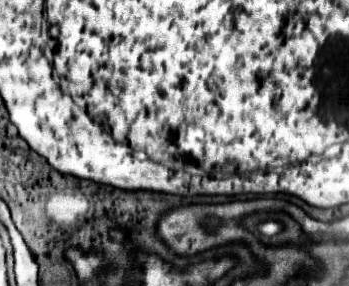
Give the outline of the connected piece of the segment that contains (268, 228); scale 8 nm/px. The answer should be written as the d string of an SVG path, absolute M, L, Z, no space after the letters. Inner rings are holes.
M269 219L269 221L263 221L257 225L257 231L261 235L267 235L267 237L273 237L273 235L279 235L283 231L283 223L277 221L277 219Z

